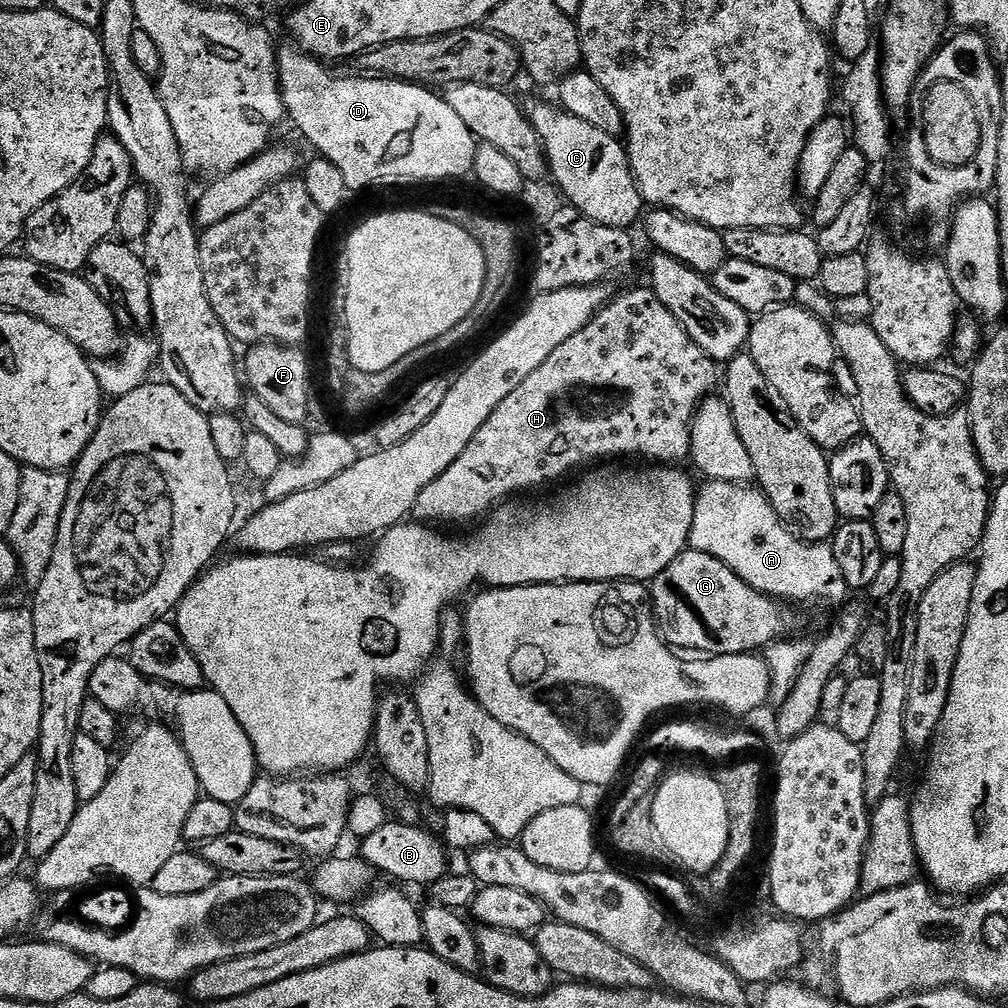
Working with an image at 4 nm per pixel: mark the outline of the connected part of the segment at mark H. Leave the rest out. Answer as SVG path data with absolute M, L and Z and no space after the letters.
M644 286L634 289L633 292L624 292L617 300L616 297L609 299L608 303L596 313L594 319L585 328L578 330L578 334L574 334L574 338L566 338L566 342L562 342L562 346L558 346L558 350L554 350L554 354L550 354L550 358L546 358L546 362L542 362L542 366L538 366L538 370L534 370L534 374L530 374L530 378L526 378L522 386L518 386L518 390L514 390L514 394L510 394L510 398L506 398L506 402L502 402L502 406L498 406L498 410L490 414L490 418L486 418L486 426L482 426L482 430L478 430L474 438L470 438L466 450L462 450L462 454L454 458L454 463L446 466L446 470L442 470L442 474L438 474L438 478L434 478L434 482L430 482L430 486L426 486L422 494L418 494L418 502L414 509L415 519L420 522L431 522L436 526L464 524L467 520L476 522L509 498L517 494L528 494L524 492L530 491L531 488L540 488L543 484L552 484L575 468L583 469L585 466L607 461L604 460L607 456L640 456L644 452L645 458L648 459L645 461L659 462L664 466L679 465L684 462L680 460L689 459L692 450L692 420L696 417L696 409L705 398L715 393L712 392L715 388L717 391L717 361L711 360L698 346L698 342L694 342L694 338L690 338L690 334L682 330L678 318L674 318L674 314L670 314L670 310L666 310L666 306L658 302L651 287Z

